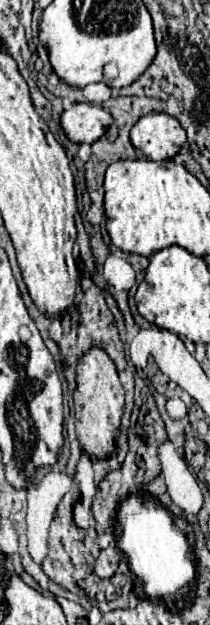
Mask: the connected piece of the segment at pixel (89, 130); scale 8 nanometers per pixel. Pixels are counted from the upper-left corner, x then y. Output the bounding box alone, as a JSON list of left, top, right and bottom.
[62,103,112,143]

